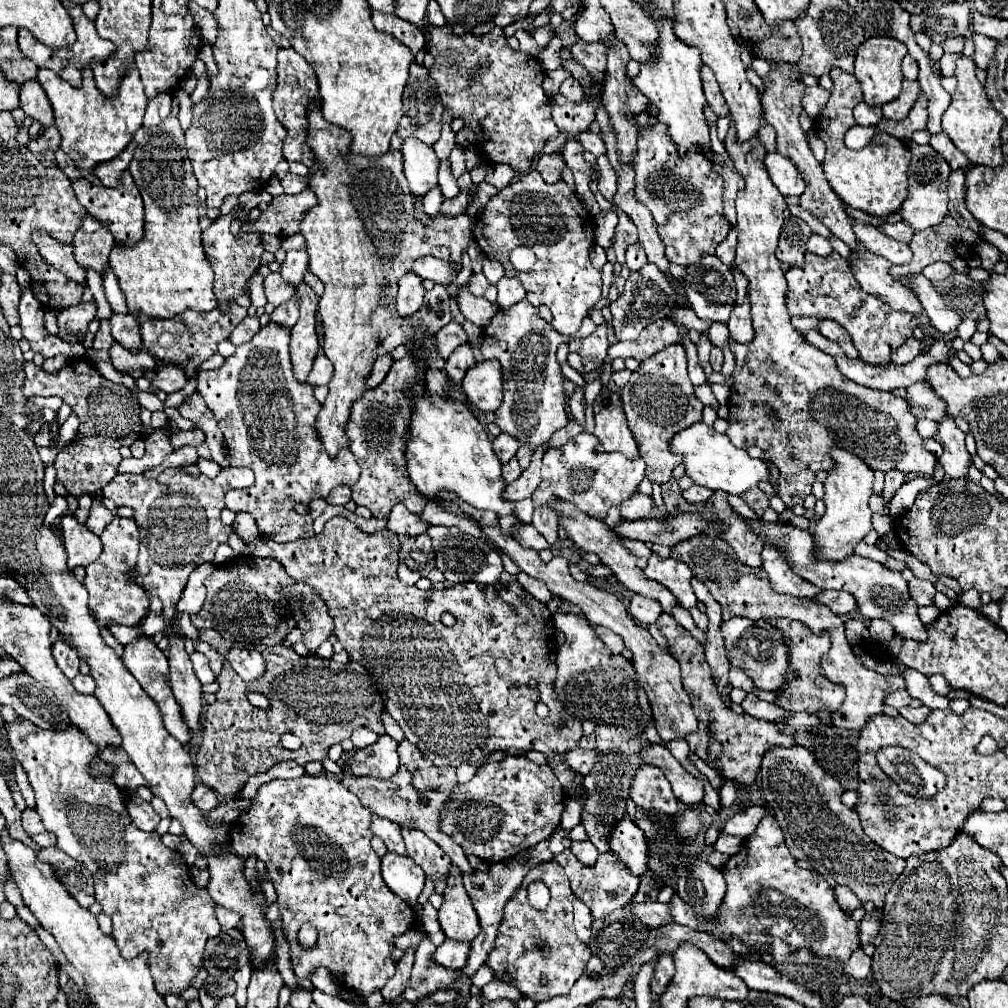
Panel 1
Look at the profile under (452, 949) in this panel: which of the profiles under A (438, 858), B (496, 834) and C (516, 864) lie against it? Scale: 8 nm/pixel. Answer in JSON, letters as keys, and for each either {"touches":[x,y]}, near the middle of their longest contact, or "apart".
{"A":"apart","B":"apart","C":{"touches":[468,955]}}

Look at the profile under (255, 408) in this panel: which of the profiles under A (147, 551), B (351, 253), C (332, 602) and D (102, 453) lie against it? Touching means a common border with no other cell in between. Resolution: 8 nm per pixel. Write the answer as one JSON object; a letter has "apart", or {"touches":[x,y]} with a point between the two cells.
{"A":{"touches":[239,488]},"B":{"touches":[320,437]},"C":{"touches":[287,541]},"D":"apart"}

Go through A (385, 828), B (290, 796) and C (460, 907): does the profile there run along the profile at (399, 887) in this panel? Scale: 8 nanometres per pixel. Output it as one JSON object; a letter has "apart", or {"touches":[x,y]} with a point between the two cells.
{"A":{"touches":[397,852]},"B":{"touches":[391,889]},"C":"apart"}

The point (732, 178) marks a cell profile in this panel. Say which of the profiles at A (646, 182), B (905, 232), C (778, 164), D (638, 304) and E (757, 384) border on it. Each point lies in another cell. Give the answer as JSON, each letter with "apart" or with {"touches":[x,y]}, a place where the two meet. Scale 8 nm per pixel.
{"A":{"touches":[721,194]},"B":"apart","C":"apart","D":"apart","E":{"touches":[738,194]}}

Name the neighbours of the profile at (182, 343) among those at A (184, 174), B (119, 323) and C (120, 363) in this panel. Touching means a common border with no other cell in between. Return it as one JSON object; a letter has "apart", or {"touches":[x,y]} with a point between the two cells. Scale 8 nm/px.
{"A":{"touches":[177,315]},"B":{"touches":[140,333]},"C":{"touches":[150,353]}}

